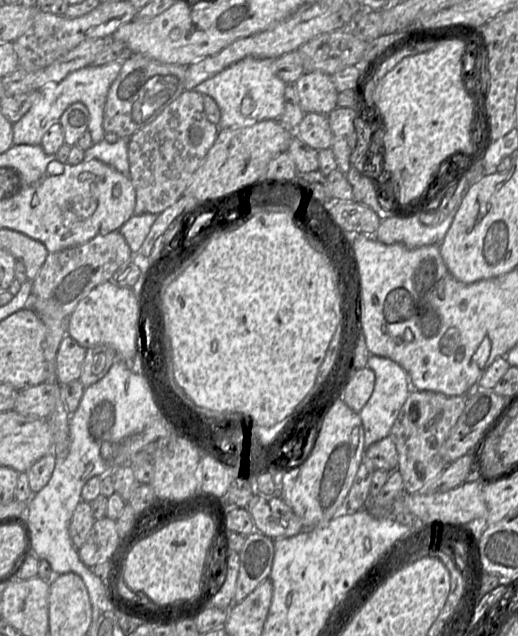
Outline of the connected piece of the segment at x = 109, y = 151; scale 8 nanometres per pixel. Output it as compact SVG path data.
M119 138L115 143L103 139L85 150L84 160L99 160L131 179L128 142L129 138Z

